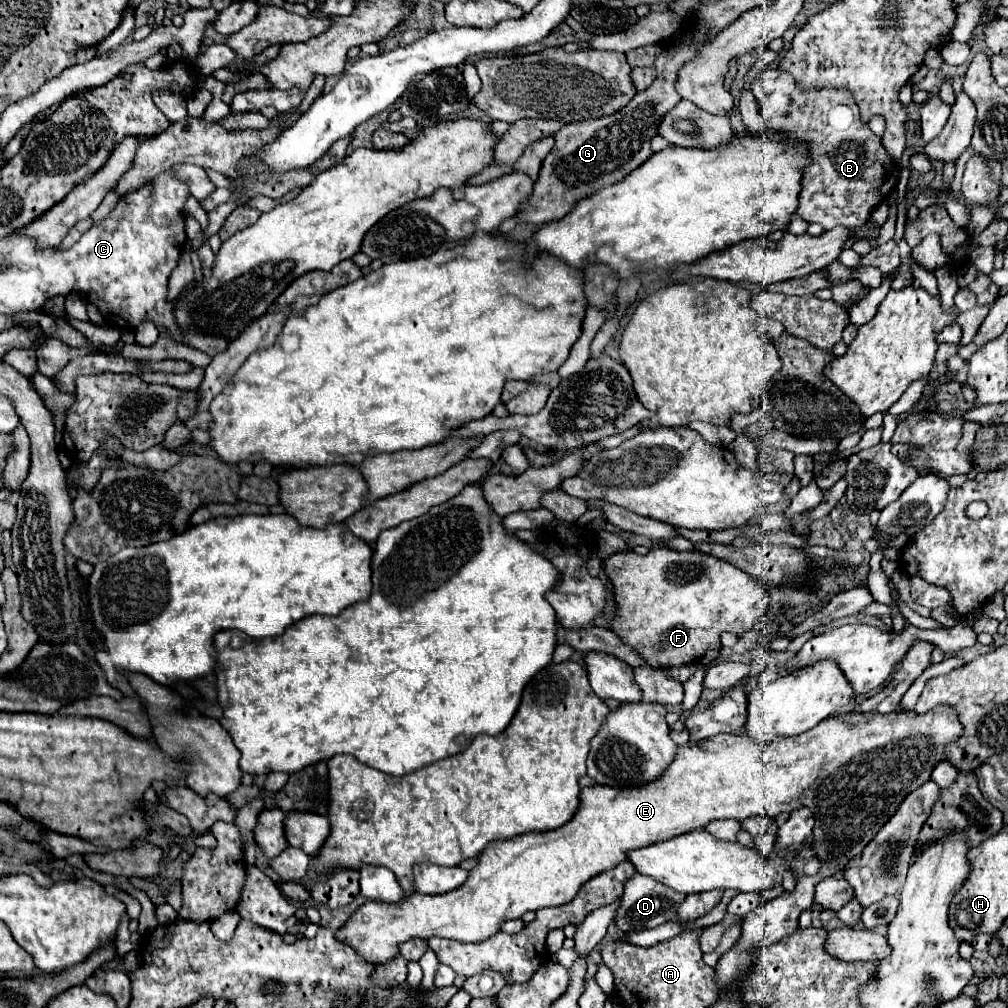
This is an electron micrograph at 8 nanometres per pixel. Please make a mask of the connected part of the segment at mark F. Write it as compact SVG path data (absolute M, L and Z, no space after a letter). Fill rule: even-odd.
M654 548L646 556L640 556L632 550L612 554L604 560L604 574L614 586L616 616L610 622L612 632L636 650L646 664L652 668L672 668L684 666L700 660L708 650L720 650L720 632L742 634L754 626L754 622L766 612L768 596L762 586L756 584L750 576L744 576L738 568L724 560L714 560L714 556L694 552L676 552Z

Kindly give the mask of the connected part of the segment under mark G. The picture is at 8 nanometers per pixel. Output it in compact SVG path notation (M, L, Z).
M690 44L660 54L654 66L658 78L648 90L638 92L628 102L626 108L602 118L566 124L554 136L554 148L544 158L532 194L526 200L522 200L516 216L526 224L538 224L538 226L560 220L576 206L578 200L588 198L594 192L624 180L632 170L636 170L642 162L646 162L652 156L650 140L656 136L658 122L666 112L670 112L680 102L680 96L676 94L674 88L678 70L690 60L690 56L698 52L698 46L700 44Z

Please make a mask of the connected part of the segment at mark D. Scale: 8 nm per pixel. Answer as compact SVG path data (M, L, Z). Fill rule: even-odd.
M636 874L624 882L624 892L620 896L620 906L616 908L616 914L614 914L614 924L624 934L646 930L646 928L656 928L666 922L666 916L668 918L676 916L676 908L684 902L684 898L686 898L684 894L678 894L666 888L664 884L658 884L650 876Z

